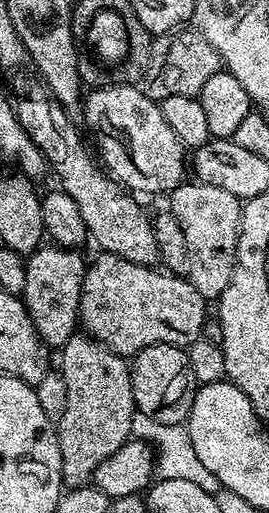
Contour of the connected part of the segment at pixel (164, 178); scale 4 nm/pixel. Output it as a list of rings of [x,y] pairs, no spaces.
[[[114,82],[111,88],[98,86],[94,92],[85,97],[85,127],[90,127],[94,135],[93,147],[98,147],[97,155],[104,165],[105,171],[109,172],[123,188],[131,193],[147,192],[150,196],[168,194],[177,184],[183,183],[188,176],[188,152],[183,148],[180,138],[172,134],[172,126],[164,122],[164,114],[161,107],[155,101],[146,97],[141,87]]]

